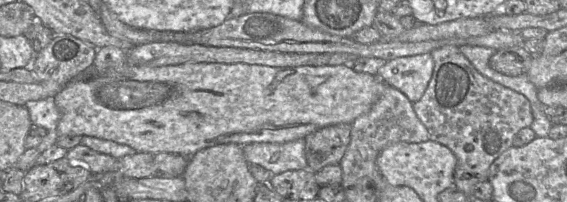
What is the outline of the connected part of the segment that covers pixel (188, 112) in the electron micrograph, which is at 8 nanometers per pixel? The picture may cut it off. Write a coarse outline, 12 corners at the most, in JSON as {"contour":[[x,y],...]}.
{"contour":[[130,63],[54,96],[65,135],[191,157],[352,124],[383,81],[351,66]]}

